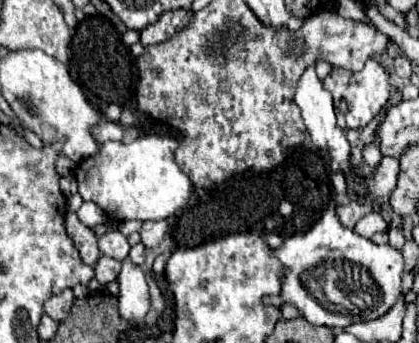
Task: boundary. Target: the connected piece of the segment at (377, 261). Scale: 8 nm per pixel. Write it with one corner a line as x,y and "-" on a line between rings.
333,205
327,207
311,231
287,237
285,243
275,249
275,257
279,257
289,271
283,279
281,295
265,297
263,301
277,307
283,303
293,303
313,325
347,327
353,323
379,319
385,311
389,311
389,307
393,307
393,303
397,303
401,295
401,251
389,243
377,245
371,239
343,227

